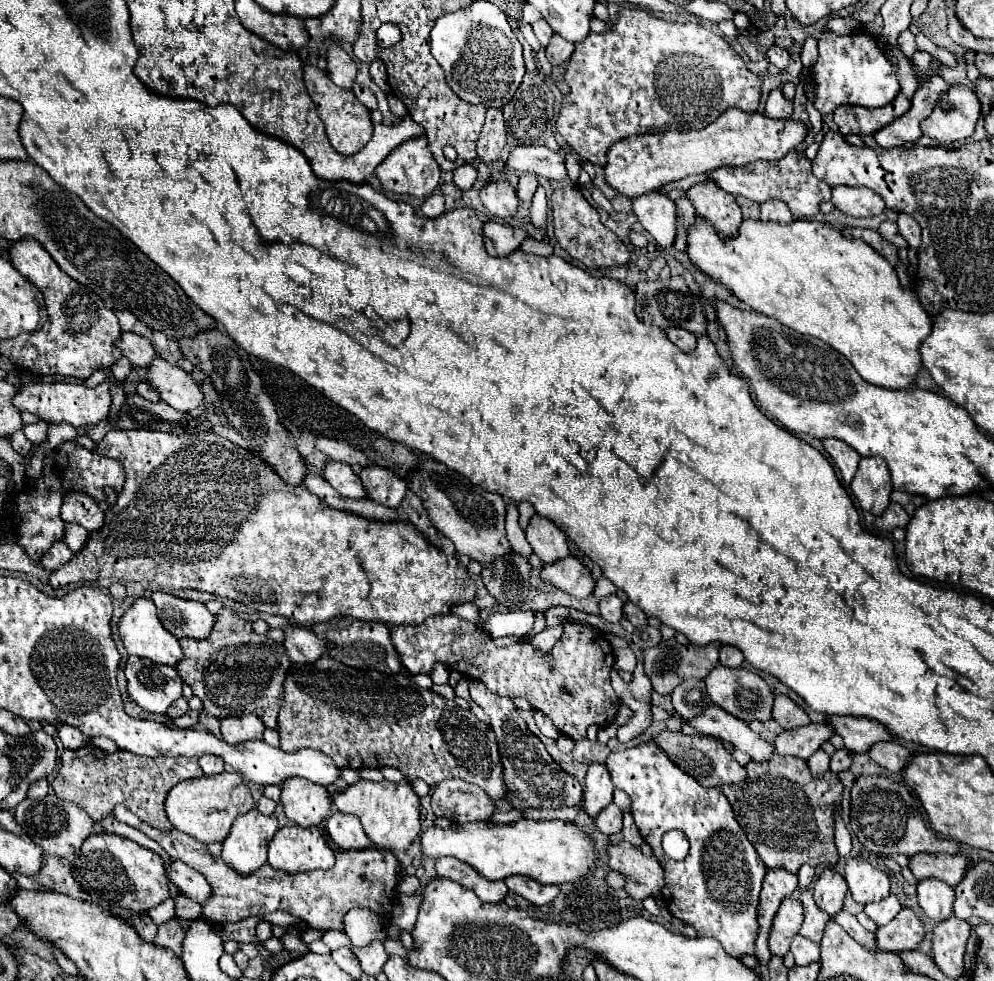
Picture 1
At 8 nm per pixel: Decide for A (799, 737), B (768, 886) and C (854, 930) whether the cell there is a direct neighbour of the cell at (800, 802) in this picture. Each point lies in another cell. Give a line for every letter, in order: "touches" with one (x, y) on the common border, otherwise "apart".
A: touches (790, 755)
B: touches (782, 868)
C: apart

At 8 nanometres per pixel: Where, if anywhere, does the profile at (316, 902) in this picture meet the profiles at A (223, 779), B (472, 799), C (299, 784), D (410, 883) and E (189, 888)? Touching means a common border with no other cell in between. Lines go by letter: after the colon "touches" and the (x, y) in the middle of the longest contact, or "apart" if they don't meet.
A: touches (190, 835)
B: apart
C: apart
D: touches (397, 884)
E: touches (201, 874)

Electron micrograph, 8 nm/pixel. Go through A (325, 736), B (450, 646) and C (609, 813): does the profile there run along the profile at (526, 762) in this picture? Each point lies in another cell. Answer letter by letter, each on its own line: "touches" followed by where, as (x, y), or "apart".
A: touches (500, 760)
B: touches (490, 690)
C: apart

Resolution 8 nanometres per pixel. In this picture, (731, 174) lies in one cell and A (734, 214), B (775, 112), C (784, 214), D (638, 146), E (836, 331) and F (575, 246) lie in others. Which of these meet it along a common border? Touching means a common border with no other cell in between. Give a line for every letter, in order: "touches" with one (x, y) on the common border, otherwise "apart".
A: touches (722, 188)
B: apart
C: touches (783, 202)
D: touches (751, 163)
E: touches (808, 219)
F: apart

